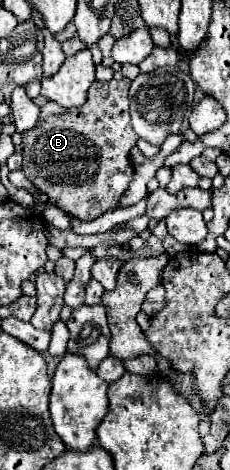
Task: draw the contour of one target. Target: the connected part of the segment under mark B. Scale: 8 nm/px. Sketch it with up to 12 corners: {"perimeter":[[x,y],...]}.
{"perimeter":[[130,82],[82,107],[48,101],[22,133],[22,171],[94,221],[132,181]]}

